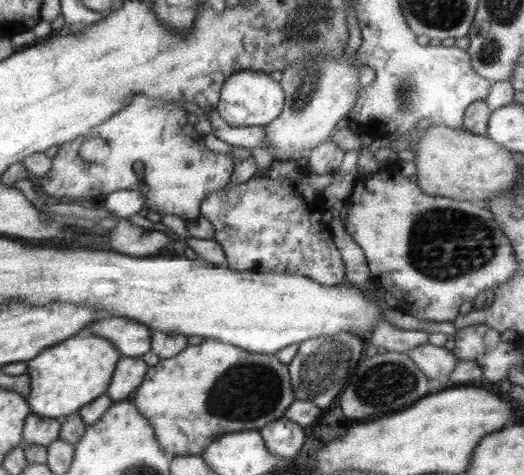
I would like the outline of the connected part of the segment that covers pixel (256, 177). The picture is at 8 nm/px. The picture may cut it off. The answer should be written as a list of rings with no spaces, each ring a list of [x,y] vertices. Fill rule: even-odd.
[[[292,159],[274,161],[266,169],[256,170],[246,182],[232,188],[223,186],[204,198],[199,211],[213,226],[213,239],[224,251],[226,267],[257,273],[294,273],[326,286],[345,281],[345,266],[341,254],[333,243],[328,223],[320,217],[328,208],[323,203],[321,191],[304,181],[305,170]]]

